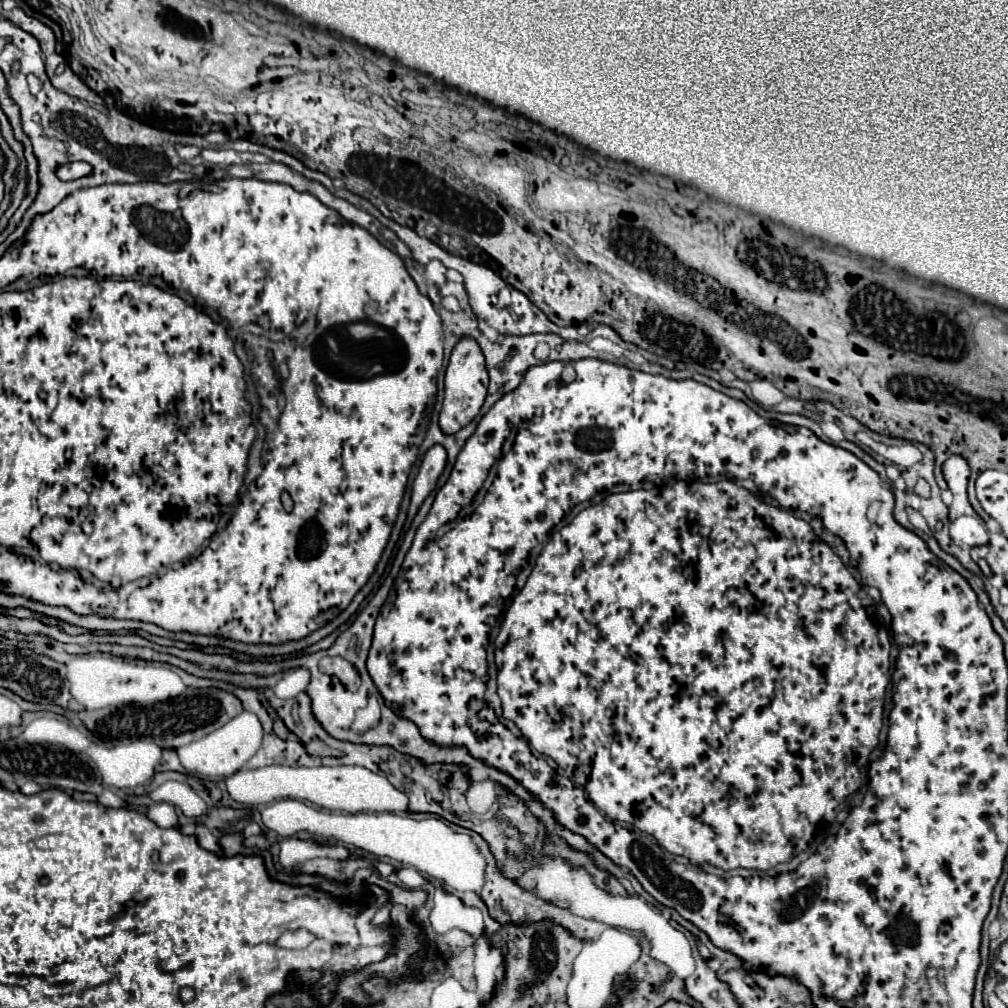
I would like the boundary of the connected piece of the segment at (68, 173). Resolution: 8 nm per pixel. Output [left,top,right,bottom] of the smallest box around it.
[56,163,92,181]

